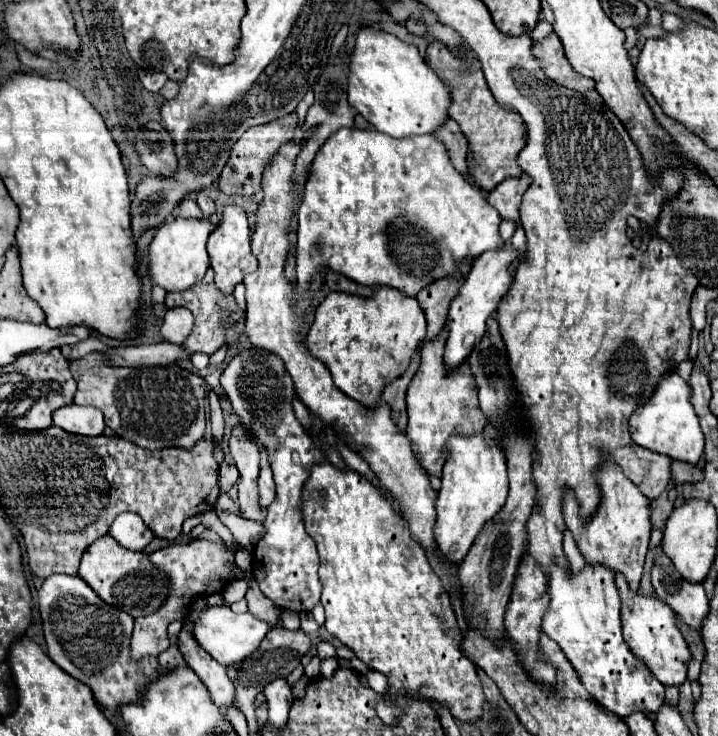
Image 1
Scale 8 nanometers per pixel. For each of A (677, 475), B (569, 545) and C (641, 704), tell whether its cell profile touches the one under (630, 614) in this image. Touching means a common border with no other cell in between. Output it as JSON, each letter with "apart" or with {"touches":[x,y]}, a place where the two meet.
{"A":"apart","B":"apart","C":{"touches":[624,637]}}

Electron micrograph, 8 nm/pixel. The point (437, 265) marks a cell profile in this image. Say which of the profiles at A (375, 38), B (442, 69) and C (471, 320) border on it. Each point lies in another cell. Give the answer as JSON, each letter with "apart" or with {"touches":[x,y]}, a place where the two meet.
{"A":{"touches":[399,137]},"B":{"touches":[476,186]},"C":{"touches":[489,250]}}

